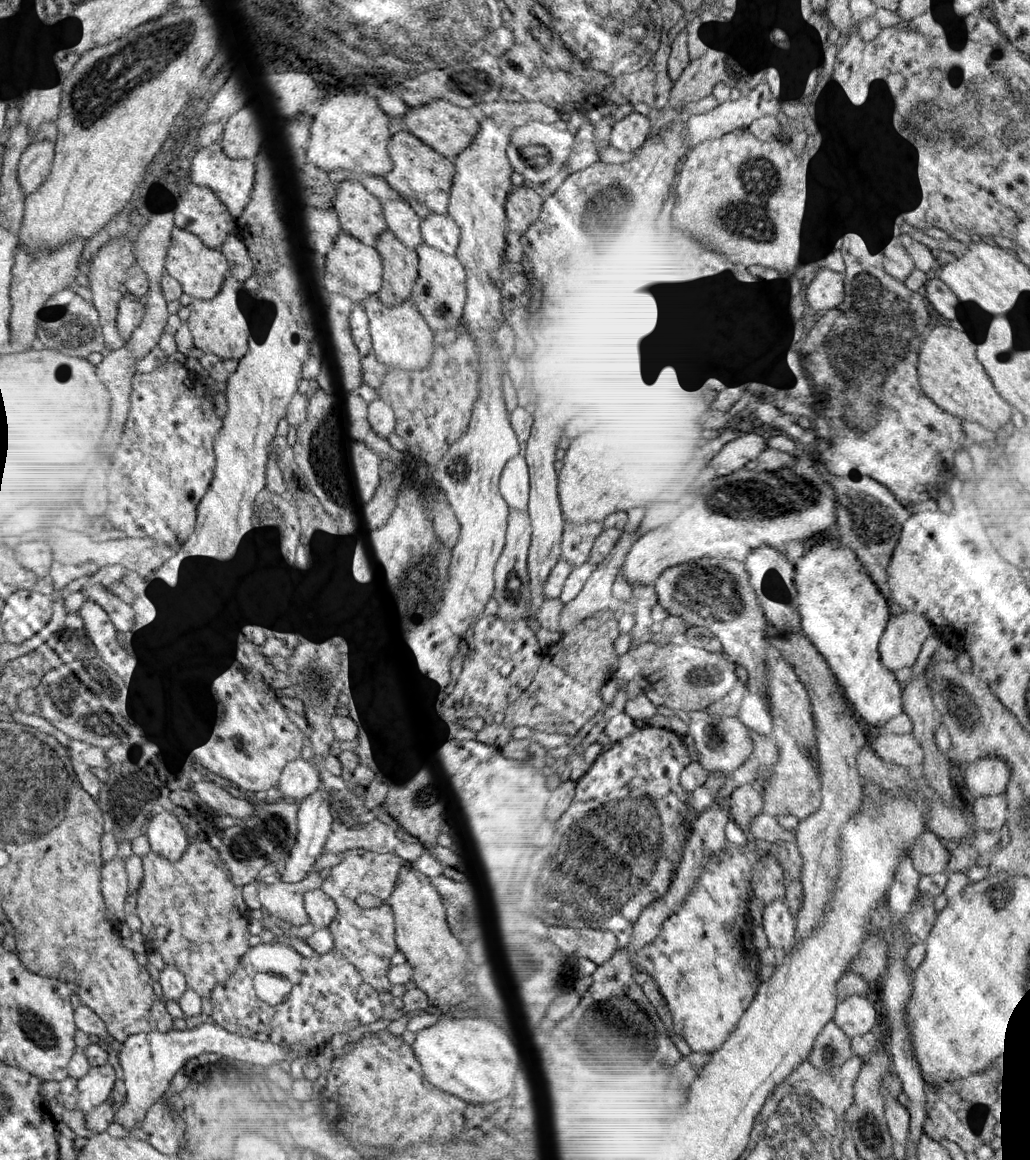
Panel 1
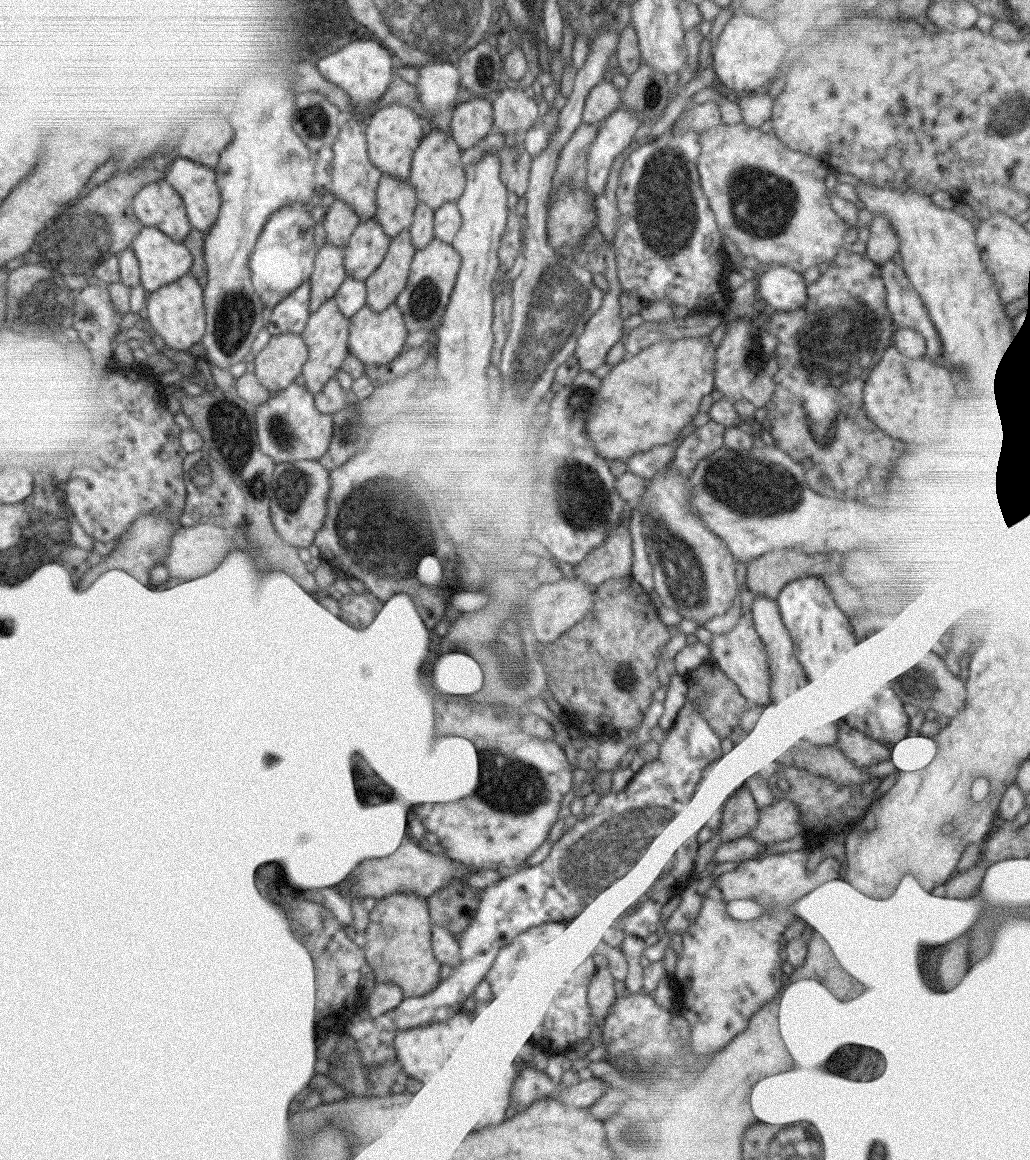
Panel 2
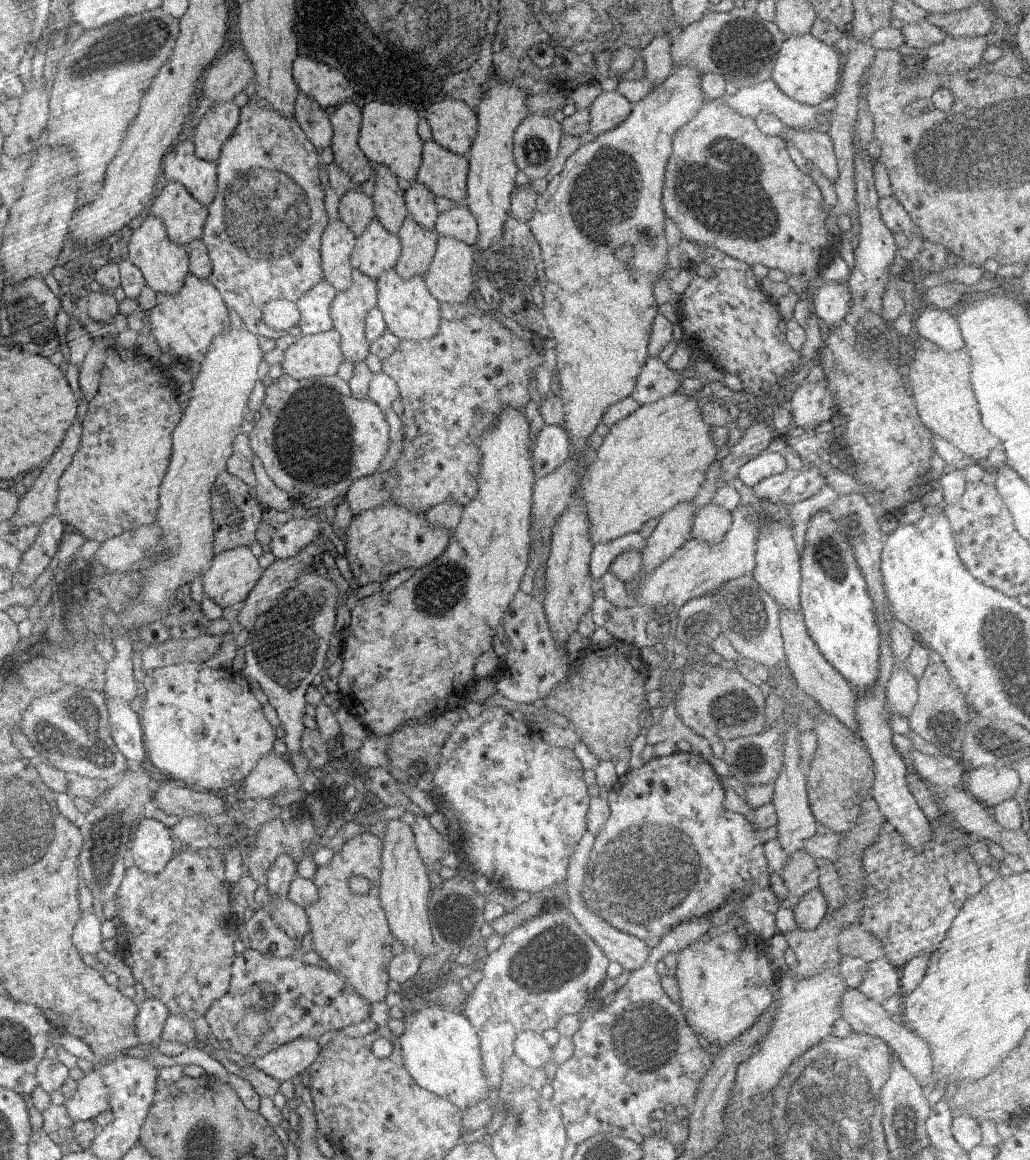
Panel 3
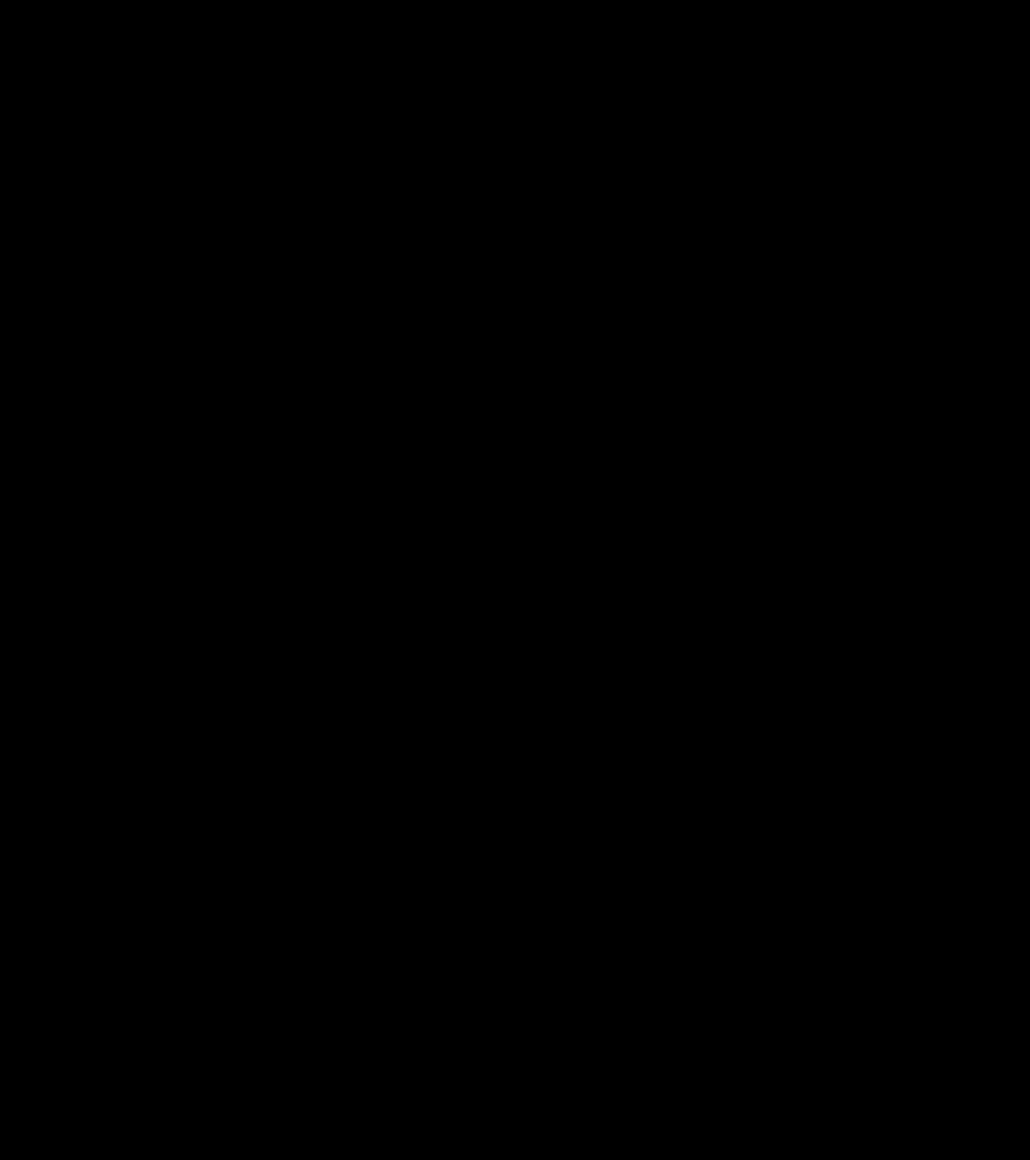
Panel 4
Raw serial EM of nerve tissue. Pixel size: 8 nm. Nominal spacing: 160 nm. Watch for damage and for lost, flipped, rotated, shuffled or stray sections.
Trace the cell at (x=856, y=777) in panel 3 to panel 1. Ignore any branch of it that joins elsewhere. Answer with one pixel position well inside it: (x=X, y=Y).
(x=795, y=789)

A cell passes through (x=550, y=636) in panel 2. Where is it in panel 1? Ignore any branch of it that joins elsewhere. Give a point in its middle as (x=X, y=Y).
(x=593, y=599)

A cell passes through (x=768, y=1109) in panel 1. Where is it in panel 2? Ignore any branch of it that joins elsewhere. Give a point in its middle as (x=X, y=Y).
(x=793, y=1149)

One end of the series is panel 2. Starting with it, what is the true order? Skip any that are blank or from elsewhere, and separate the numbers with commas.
2, 1, 3

